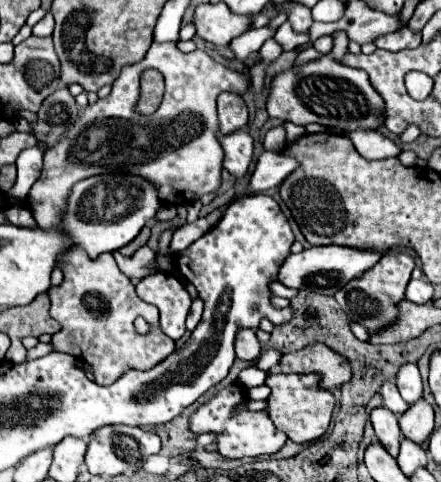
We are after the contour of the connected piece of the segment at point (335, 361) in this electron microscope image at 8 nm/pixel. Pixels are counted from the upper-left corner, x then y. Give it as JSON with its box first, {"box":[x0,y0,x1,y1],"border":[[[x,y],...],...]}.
{"box":[281,342,351,388],"border":[[[315,342],[297,352],[285,354],[281,358],[283,374],[321,374],[323,388],[339,388],[351,380],[351,364],[341,354],[327,348],[327,344]]]}

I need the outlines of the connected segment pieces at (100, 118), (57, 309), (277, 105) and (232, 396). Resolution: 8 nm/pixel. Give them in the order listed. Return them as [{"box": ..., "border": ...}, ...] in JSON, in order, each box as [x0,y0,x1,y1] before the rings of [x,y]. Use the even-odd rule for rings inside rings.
[{"box":[25,42,249,226],"border":[[[153,42],[145,60],[127,64],[119,78],[113,82],[113,90],[107,98],[99,98],[95,104],[89,104],[83,108],[79,120],[69,128],[67,138],[57,142],[55,146],[45,152],[45,164],[41,170],[41,176],[37,184],[27,194],[25,204],[29,206],[35,222],[39,226],[53,226],[59,222],[65,210],[67,196],[71,192],[71,186],[83,178],[97,176],[97,174],[117,174],[117,172],[129,172],[143,176],[159,186],[161,202],[165,204],[185,204],[191,202],[197,196],[209,194],[213,190],[219,190],[221,186],[221,170],[223,170],[223,152],[221,144],[217,144],[217,114],[215,114],[215,100],[225,90],[239,90],[239,94],[245,94],[249,88],[249,80],[235,70],[215,62],[205,50],[195,52],[181,52],[175,42]],[[145,68],[157,68],[165,78],[165,94],[163,104],[159,110],[151,116],[141,116],[135,112],[135,104],[139,98],[139,74]]]},{"box":[49,248,175,386],"border":[[[75,248],[69,250],[61,262],[61,272],[65,276],[61,286],[53,286],[49,290],[49,298],[51,298],[51,318],[55,318],[63,330],[53,334],[51,344],[55,352],[65,352],[75,356],[77,360],[83,360],[91,366],[91,372],[95,376],[95,382],[101,386],[109,386],[113,384],[117,378],[123,376],[123,372],[127,370],[149,370],[153,366],[157,366],[161,360],[165,360],[169,354],[175,352],[175,342],[169,340],[169,336],[165,336],[163,332],[159,332],[159,310],[147,302],[143,302],[141,298],[137,298],[135,286],[131,284],[131,280],[119,270],[113,254],[101,254],[97,260],[89,260],[85,250]],[[137,316],[143,316],[153,328],[151,334],[141,336],[135,332],[133,322]]]},{"box":[267,54,383,132],"border":[[[327,54],[273,76],[267,112],[273,118],[299,126],[317,122],[343,132],[353,132],[357,128],[377,130],[383,124],[383,98],[373,92],[369,76],[363,70],[349,68]]]},{"box":[189,384,287,460],"border":[[[229,384],[227,388],[219,390],[209,402],[201,404],[189,418],[189,430],[193,434],[213,432],[217,436],[217,452],[225,460],[241,460],[241,458],[257,458],[257,456],[271,456],[281,450],[287,442],[287,434],[275,428],[267,412],[251,412],[243,410],[247,402],[247,392],[239,384]]]}]

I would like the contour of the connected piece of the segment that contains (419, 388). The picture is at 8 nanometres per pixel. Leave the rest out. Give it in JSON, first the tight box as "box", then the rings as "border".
{"box":[395,364,423,404],"border":[[[403,364],[397,372],[397,380],[395,380],[401,396],[409,402],[415,404],[417,400],[423,398],[423,382],[421,382],[421,374],[419,368],[415,364]]]}

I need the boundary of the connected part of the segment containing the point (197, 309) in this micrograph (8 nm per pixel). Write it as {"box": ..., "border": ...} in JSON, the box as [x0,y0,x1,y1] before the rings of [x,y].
{"box":[187,298,203,332],"border":[[[197,298],[197,300],[193,300],[193,306],[191,306],[189,316],[187,316],[187,330],[189,330],[189,332],[195,330],[195,326],[197,326],[199,320],[201,320],[201,314],[203,314],[203,300]]]}

